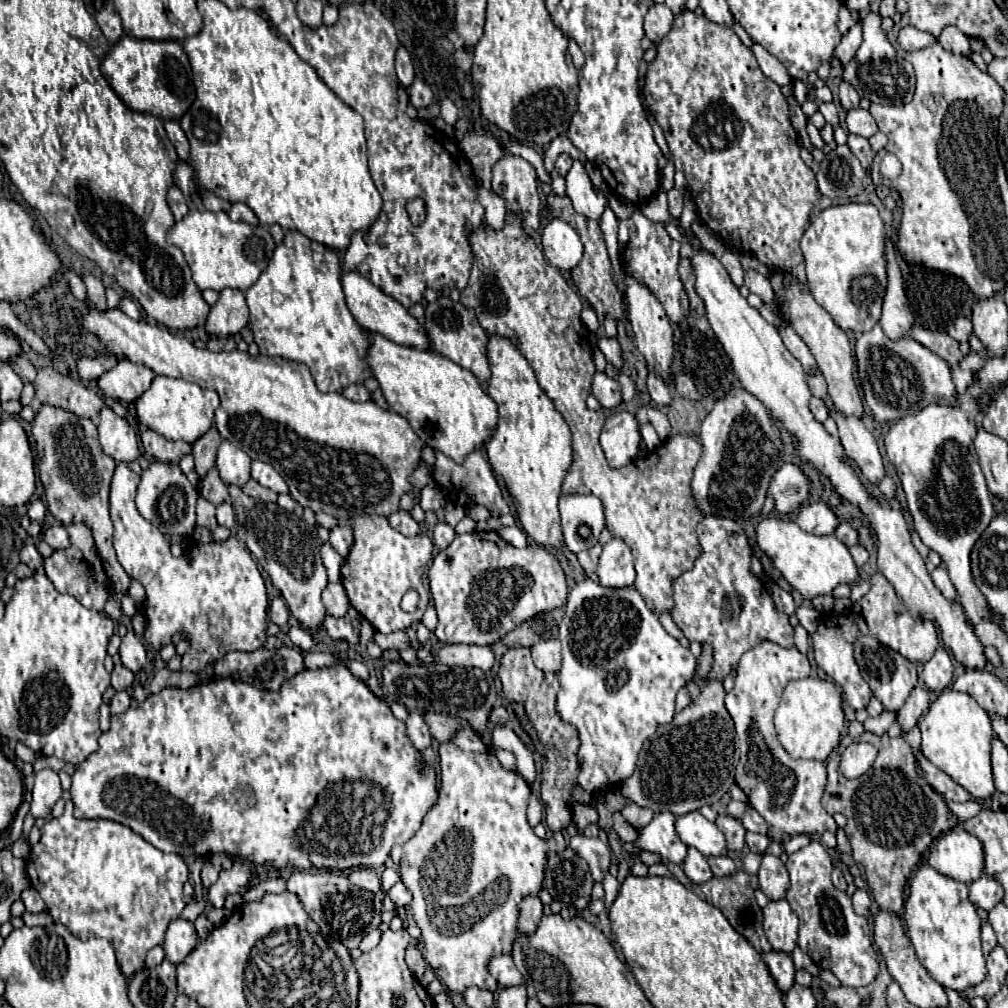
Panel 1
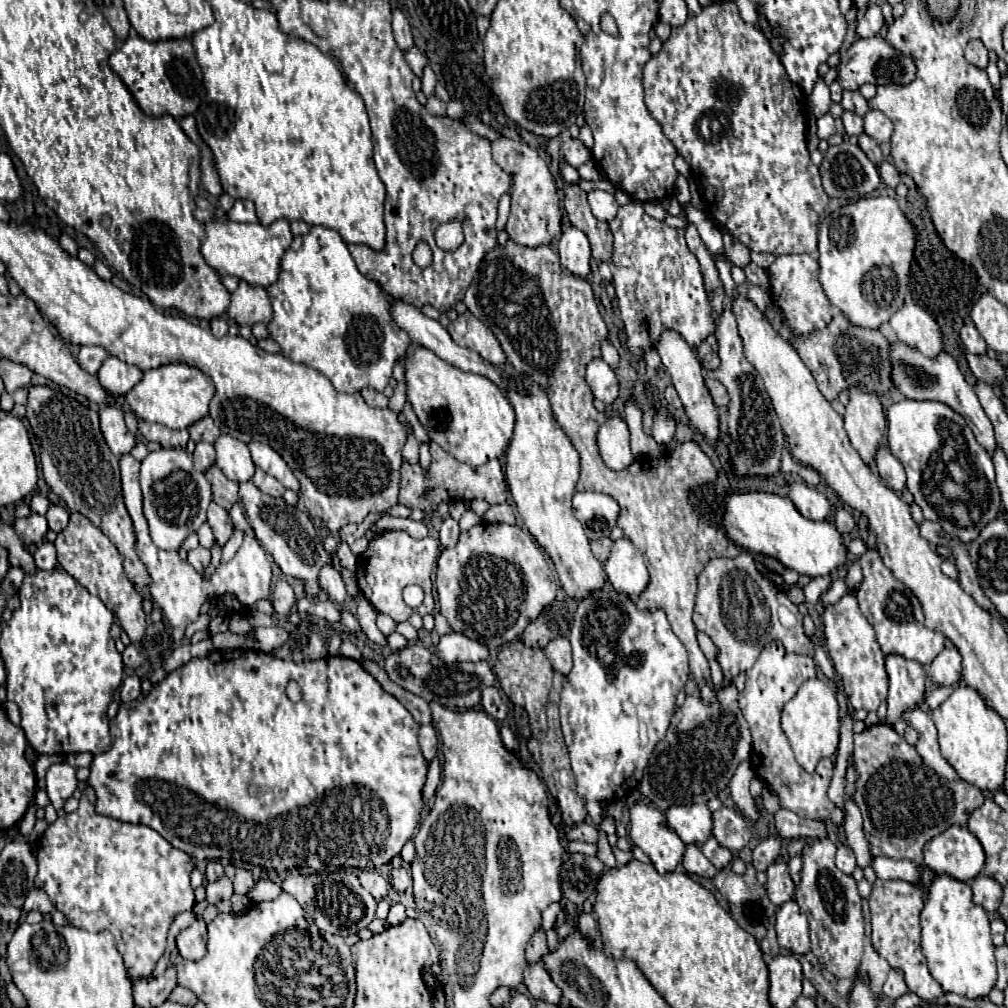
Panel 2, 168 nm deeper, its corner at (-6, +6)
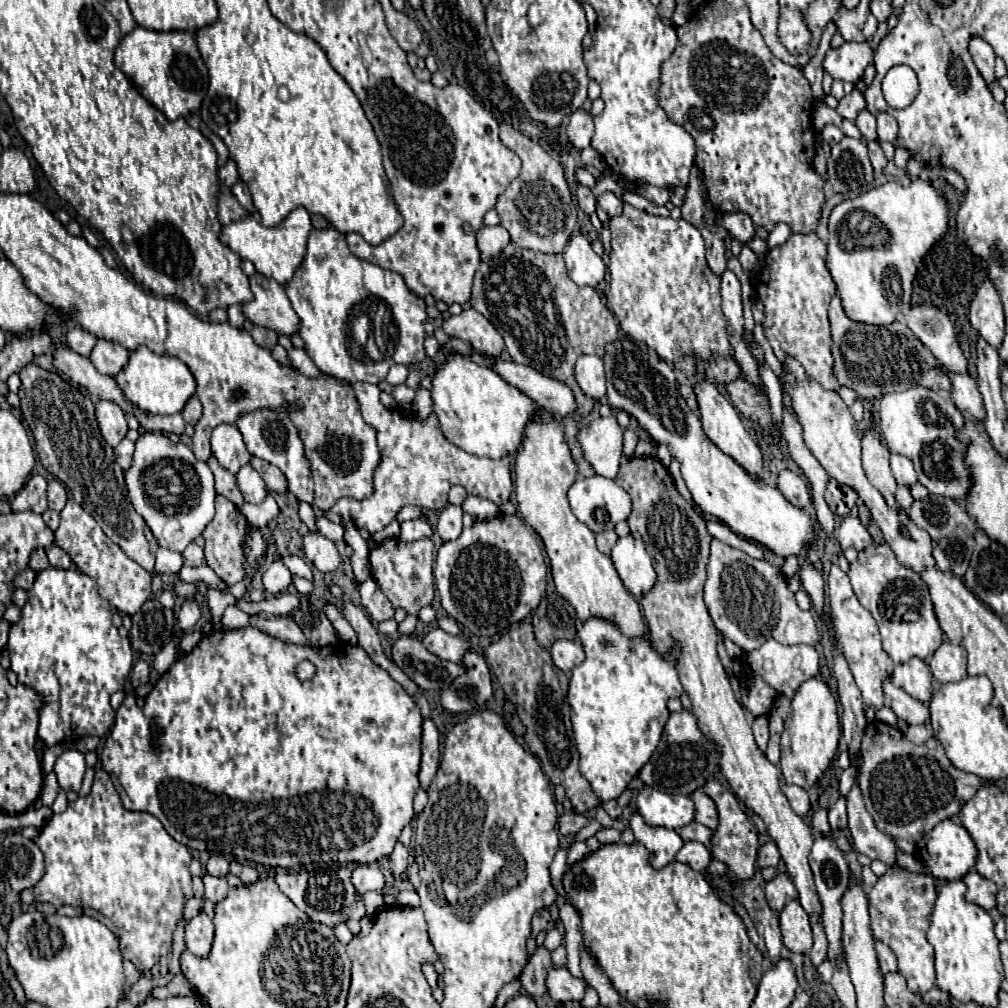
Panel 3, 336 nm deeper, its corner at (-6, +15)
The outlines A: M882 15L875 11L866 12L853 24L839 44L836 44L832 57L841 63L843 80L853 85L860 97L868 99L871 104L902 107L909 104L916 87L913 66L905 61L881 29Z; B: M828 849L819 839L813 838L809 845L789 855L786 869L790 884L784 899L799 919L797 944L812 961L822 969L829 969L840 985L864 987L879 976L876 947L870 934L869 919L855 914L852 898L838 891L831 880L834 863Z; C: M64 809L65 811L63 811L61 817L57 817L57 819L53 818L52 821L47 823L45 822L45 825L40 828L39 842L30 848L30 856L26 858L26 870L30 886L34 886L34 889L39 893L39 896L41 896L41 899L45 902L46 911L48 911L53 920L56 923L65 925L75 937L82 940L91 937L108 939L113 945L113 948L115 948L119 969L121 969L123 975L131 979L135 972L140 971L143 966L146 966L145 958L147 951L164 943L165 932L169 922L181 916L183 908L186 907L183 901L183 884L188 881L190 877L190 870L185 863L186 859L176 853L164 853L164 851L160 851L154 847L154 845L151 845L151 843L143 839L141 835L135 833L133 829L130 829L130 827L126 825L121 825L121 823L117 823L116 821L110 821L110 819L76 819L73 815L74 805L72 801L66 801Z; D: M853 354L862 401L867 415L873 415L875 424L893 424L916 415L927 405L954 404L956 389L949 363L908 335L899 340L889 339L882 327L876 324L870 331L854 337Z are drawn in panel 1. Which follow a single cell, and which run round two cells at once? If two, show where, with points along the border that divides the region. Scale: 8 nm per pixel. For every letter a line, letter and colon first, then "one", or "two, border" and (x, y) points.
A: two, border (861, 19), (860, 45), (846, 65), (845, 70)
B: one
C: one
D: one

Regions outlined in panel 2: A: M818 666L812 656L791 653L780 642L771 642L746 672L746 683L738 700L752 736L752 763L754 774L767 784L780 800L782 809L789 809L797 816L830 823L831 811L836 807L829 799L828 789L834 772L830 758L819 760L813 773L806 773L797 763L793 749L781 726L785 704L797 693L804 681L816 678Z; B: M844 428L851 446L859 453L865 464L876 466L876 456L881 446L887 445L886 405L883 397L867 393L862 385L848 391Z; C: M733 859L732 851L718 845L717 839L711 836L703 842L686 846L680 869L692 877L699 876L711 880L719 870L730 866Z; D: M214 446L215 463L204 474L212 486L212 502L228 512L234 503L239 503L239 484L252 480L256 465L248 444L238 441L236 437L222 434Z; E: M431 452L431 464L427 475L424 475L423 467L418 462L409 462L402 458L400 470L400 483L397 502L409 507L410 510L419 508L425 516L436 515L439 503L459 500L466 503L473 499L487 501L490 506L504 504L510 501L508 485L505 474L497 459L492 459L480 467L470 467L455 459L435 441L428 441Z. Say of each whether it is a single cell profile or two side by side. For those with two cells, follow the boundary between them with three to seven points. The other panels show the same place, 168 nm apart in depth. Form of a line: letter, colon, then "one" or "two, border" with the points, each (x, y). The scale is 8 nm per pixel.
A: one
B: one
C: two, border (691, 844), (704, 856), (718, 870)
D: two, border (214, 465), (228, 478), (239, 483)
E: one

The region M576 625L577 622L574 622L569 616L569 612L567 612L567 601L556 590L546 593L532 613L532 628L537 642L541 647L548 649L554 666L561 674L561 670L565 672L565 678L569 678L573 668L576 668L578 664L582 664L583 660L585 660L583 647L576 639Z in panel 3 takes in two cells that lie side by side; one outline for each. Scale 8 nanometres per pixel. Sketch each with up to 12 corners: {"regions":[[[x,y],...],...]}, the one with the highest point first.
{"regions":[[[546,593],[532,613],[535,638],[545,649],[576,639],[567,601]],[[578,639],[555,640],[551,653],[557,671],[569,678],[585,660]]]}

